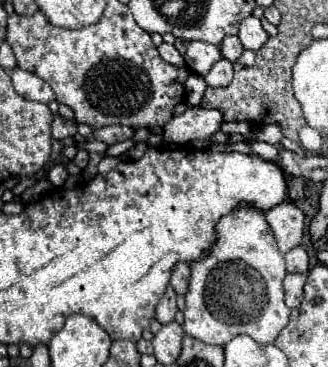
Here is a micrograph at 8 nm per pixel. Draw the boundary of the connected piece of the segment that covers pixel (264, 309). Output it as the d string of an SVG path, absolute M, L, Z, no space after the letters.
M239 204L233 212L223 216L215 226L215 244L211 244L209 252L189 264L191 278L185 294L185 322L183 330L187 336L193 336L205 344L225 346L237 334L247 334L259 344L271 344L279 332L287 326L291 310L283 302L283 280L285 280L285 260L277 248L271 226L265 218L265 212L251 206Z

